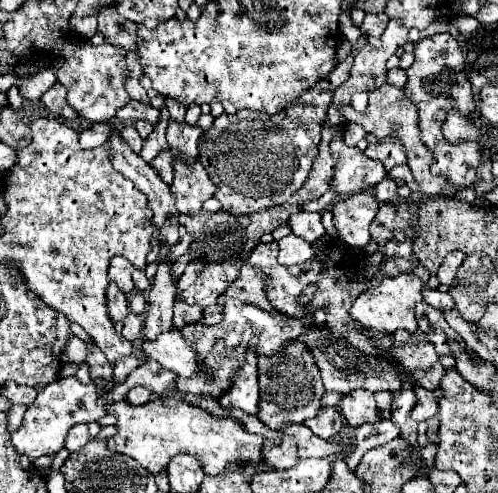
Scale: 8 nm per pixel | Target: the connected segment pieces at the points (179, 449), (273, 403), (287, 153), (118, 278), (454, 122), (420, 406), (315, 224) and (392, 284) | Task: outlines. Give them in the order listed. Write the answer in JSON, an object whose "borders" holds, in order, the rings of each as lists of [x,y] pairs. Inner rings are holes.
{"borders":[[[[178,397],[172,399],[152,399],[144,405],[130,405],[128,401],[120,403],[108,403],[108,413],[116,415],[116,429],[118,433],[108,439],[108,447],[114,449],[114,453],[128,455],[136,459],[144,469],[150,473],[160,473],[168,467],[168,461],[178,453],[188,453],[196,457],[202,463],[202,469],[206,475],[218,475],[224,473],[226,465],[236,463],[254,463],[258,465],[262,461],[260,449],[262,449],[262,437],[248,433],[238,421],[232,419],[214,419],[204,409],[194,407]]],[[[288,341],[284,351],[271,357],[258,355],[258,381],[260,381],[260,411],[258,419],[270,429],[282,429],[288,423],[296,423],[296,408],[312,409],[312,417],[316,417],[322,409],[322,397],[326,393],[320,369],[312,357],[310,347],[302,341]],[[278,358],[278,359],[276,359]]],[[[348,55],[342,63],[336,65],[336,69],[324,81],[316,83],[310,91],[304,91],[296,103],[288,105],[288,109],[284,109],[284,113],[264,115],[260,111],[248,111],[248,109],[238,111],[234,115],[222,113],[220,117],[214,119],[214,125],[202,133],[202,137],[198,141],[200,161],[206,167],[214,185],[218,187],[214,197],[222,203],[224,211],[228,211],[232,215],[248,215],[248,213],[256,213],[262,209],[270,209],[270,207],[286,203],[292,197],[292,193],[304,185],[304,181],[312,169],[312,163],[316,159],[316,153],[318,153],[320,131],[322,131],[322,123],[324,123],[326,111],[328,111],[328,105],[332,103],[336,87],[340,87],[348,79],[352,61],[354,61],[354,57]]],[[[118,255],[118,257],[112,257],[110,261],[110,267],[108,267],[108,279],[114,281],[124,293],[130,293],[134,289],[134,283],[132,283],[132,271],[134,271],[134,265]]],[[[448,113],[448,119],[444,121],[444,125],[442,125],[442,129],[444,129],[444,135],[446,135],[446,139],[448,141],[456,141],[456,143],[460,143],[462,139],[470,139],[470,141],[478,141],[480,139],[480,135],[482,135],[482,129],[480,127],[476,127],[470,119],[466,119],[466,117],[460,117],[460,113]]],[[[428,391],[426,395],[418,397],[418,403],[416,403],[414,411],[412,411],[412,417],[414,417],[414,421],[426,421],[428,417],[436,415],[436,411],[438,411],[438,399],[440,399],[440,395],[442,395],[442,391],[434,391],[434,393],[430,393],[430,391]]],[[[306,211],[296,213],[296,215],[290,217],[288,225],[290,225],[294,235],[298,235],[298,237],[310,241],[310,243],[314,243],[314,241],[318,241],[320,237],[326,235],[326,229],[322,225],[322,215],[320,213],[306,213]]],[[[400,273],[396,277],[384,277],[376,287],[368,287],[358,295],[350,309],[350,317],[360,321],[364,327],[378,329],[382,333],[394,333],[396,329],[406,329],[406,331],[416,331],[416,317],[414,317],[414,305],[423,300],[423,283],[412,275],[412,273]]]]}

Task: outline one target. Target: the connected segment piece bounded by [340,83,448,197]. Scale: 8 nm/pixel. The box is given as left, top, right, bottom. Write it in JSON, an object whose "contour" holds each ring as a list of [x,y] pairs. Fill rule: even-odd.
{"contour":[[[382,85],[374,91],[370,91],[370,103],[366,107],[366,111],[358,113],[352,109],[350,103],[342,105],[342,117],[348,121],[348,123],[358,123],[362,125],[368,133],[376,135],[376,137],[396,137],[404,149],[406,149],[406,157],[408,157],[408,167],[414,175],[414,181],[418,183],[420,191],[426,195],[426,197],[438,197],[442,193],[448,191],[448,183],[444,177],[436,177],[430,173],[430,165],[432,165],[432,153],[426,149],[426,145],[420,141],[420,129],[418,129],[418,109],[416,105],[412,105],[406,95],[402,93],[402,89],[396,89],[392,85]]]}

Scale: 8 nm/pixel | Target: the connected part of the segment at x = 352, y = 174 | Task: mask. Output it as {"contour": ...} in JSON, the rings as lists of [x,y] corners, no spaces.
{"contour":[[[334,125],[330,153],[336,161],[330,187],[336,195],[354,195],[366,191],[386,177],[384,165],[380,165],[380,161],[368,159],[358,147],[348,147],[344,143],[344,135]]]}

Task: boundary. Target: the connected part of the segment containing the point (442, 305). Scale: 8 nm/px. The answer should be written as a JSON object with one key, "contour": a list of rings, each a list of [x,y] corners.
{"contour":[[[424,287],[424,299],[432,305],[432,307],[438,307],[442,311],[446,309],[452,309],[454,303],[452,303],[452,297],[448,293],[442,293],[438,289],[430,289],[430,287]]]}

